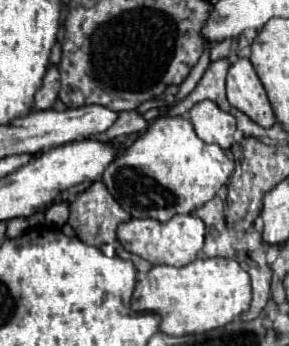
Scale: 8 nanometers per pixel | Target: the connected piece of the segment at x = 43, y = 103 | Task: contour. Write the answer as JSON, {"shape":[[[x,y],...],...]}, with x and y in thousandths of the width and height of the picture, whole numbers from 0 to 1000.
{"shape":[[[176,188],[156,211],[149,251],[121,275],[121,315],[128,321],[176,315],[197,286],[197,269],[204,269],[204,205],[197,205],[197,188]]]}

